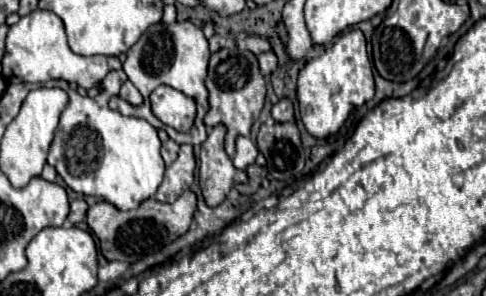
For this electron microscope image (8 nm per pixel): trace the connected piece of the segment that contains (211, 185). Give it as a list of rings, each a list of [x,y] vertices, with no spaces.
[[[223,124],[215,126],[207,140],[201,146],[201,162],[199,162],[199,186],[207,206],[219,206],[227,198],[227,190],[237,182],[247,182],[245,170],[237,170],[227,158],[223,148],[227,128]]]

